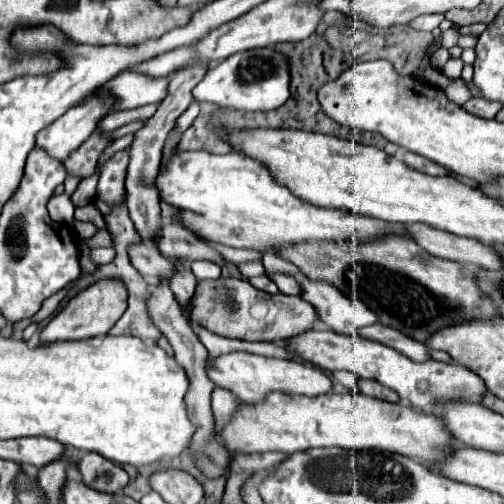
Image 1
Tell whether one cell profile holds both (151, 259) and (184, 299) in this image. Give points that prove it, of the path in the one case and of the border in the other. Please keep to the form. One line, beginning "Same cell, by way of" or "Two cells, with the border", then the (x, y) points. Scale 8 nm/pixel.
Two cells, with the border (169, 282), (172, 280), (172, 277), (175, 276), (175, 272), (178, 271), (176, 269), (175, 262)

